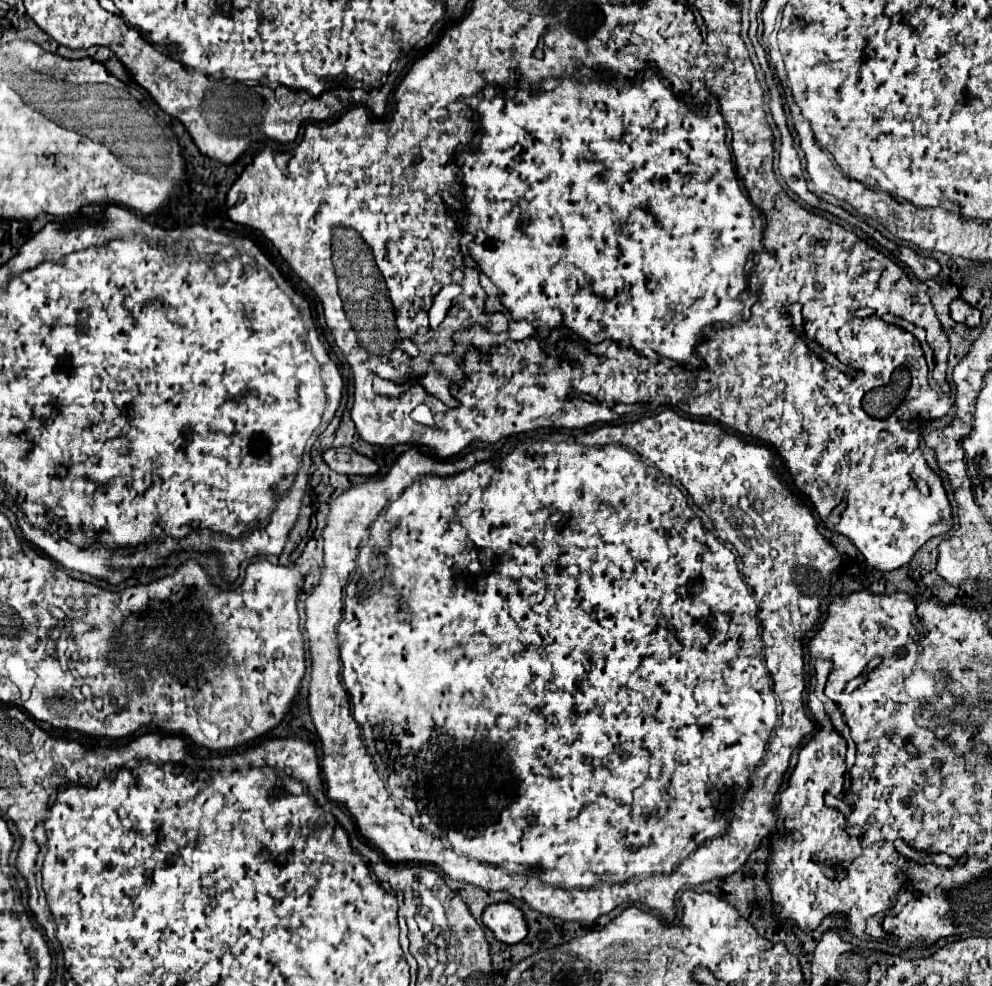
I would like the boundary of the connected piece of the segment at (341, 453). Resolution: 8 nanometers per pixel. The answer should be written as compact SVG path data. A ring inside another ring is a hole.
M335 447L335 449L327 449L323 453L325 463L337 471L337 473L345 473L345 475L375 475L377 473L377 463L361 453L357 453L351 447Z

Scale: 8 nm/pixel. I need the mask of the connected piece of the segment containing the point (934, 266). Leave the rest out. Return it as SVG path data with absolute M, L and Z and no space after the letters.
M909 247L899 249L899 261L903 261L917 275L919 281L933 279L941 271L939 263L933 257L923 257L923 255L919 255L917 251L913 251Z

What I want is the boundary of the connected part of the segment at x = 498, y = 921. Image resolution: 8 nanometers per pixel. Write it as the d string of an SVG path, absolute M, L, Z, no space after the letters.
M493 903L483 913L483 923L503 943L515 945L527 937L527 923L523 911L513 903Z

